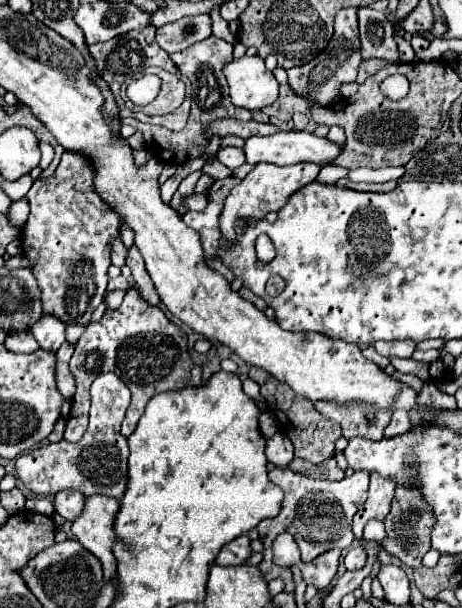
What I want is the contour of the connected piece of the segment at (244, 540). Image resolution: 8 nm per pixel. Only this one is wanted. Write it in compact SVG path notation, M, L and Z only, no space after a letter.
M242 535L234 541L230 541L218 555L216 563L222 565L222 567L228 567L228 565L244 565L252 555L252 547L250 547L250 537L248 535Z

